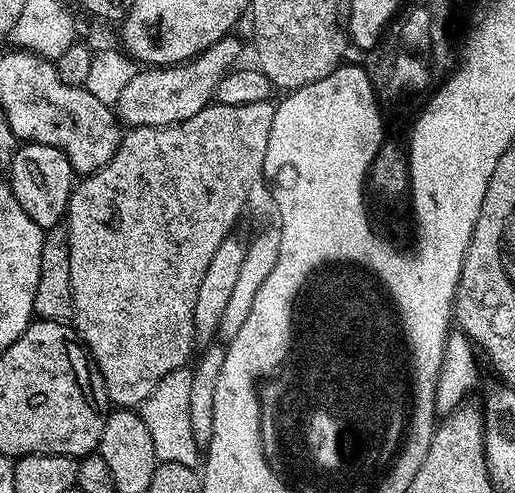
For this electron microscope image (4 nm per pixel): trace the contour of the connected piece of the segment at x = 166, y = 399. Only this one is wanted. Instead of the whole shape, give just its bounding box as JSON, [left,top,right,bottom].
[139,366,202,468]

